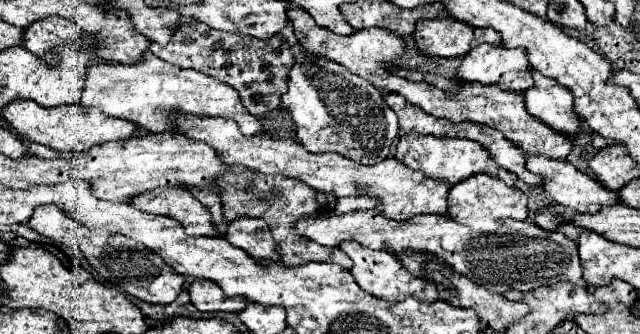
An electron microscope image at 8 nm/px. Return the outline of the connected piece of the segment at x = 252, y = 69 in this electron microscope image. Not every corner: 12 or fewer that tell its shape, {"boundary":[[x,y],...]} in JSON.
{"boundary":[[184,16],[150,52],[240,94],[256,118],[280,108],[304,48],[290,22],[260,40]]}

